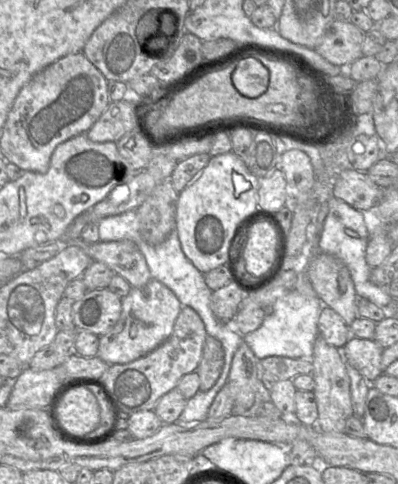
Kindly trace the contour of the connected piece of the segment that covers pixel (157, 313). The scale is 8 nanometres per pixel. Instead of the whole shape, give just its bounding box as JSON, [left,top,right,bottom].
[97,279,182,365]

